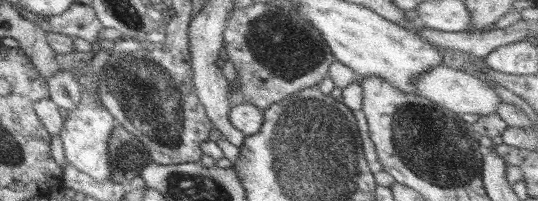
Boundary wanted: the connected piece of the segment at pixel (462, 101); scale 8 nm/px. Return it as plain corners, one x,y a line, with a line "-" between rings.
443,63
425,71
424,74
420,74
413,86
415,94
419,97
425,97
432,103
438,104
438,107
443,107
459,116
464,113
480,116
494,114
501,101
494,89
488,86
488,83
482,78
448,67

